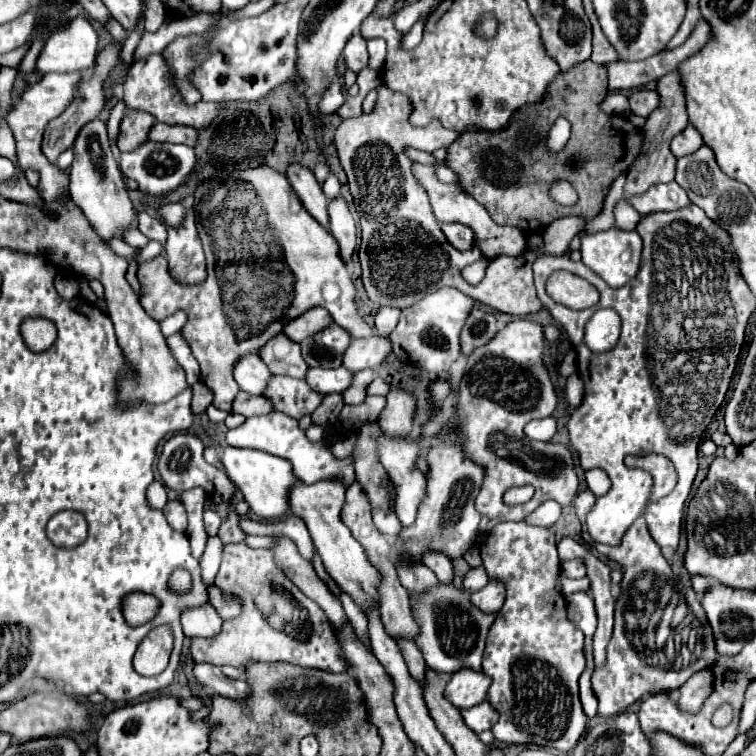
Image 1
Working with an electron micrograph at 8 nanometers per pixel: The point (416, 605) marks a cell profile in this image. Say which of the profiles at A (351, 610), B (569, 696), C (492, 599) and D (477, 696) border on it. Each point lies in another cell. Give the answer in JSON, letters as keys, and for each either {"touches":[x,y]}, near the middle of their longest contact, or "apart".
{"A":"apart","B":{"touches":[486,640]},"C":{"touches":[480,608]},"D":{"touches":[464,668]}}

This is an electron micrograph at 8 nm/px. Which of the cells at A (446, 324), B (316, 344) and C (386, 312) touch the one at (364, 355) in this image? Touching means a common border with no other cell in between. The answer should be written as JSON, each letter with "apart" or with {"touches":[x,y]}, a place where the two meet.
{"A":{"touches":[391,344]},"B":{"touches":[345,351]},"C":{"touches":[381,334]}}

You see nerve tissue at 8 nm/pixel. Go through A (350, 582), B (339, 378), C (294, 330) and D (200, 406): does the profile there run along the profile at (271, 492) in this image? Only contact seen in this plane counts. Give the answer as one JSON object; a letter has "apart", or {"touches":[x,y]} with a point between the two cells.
{"A":{"touches":[287,497]},"B":"apart","C":"apart","D":"apart"}

